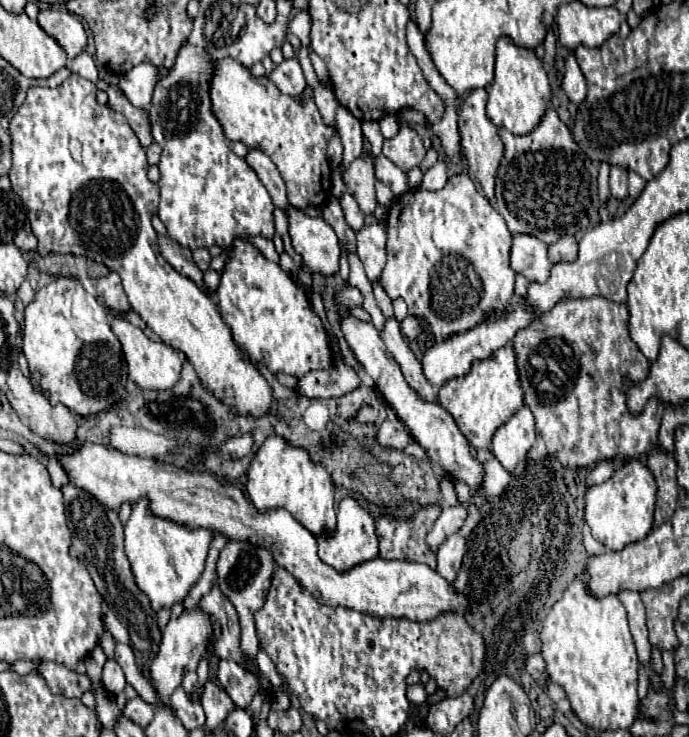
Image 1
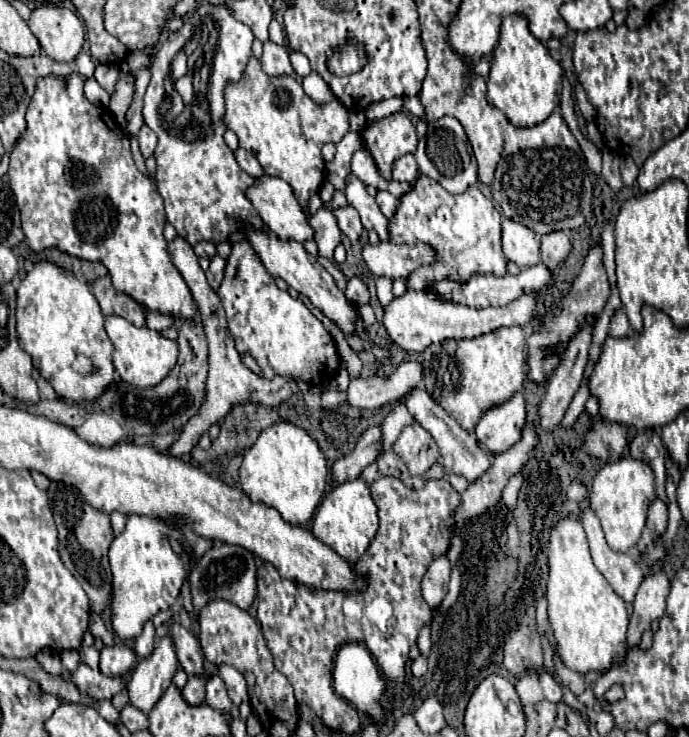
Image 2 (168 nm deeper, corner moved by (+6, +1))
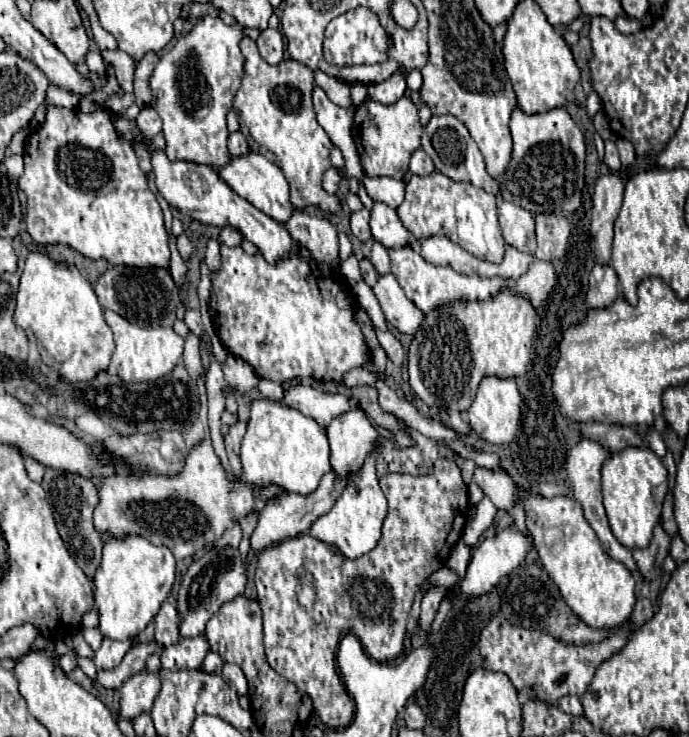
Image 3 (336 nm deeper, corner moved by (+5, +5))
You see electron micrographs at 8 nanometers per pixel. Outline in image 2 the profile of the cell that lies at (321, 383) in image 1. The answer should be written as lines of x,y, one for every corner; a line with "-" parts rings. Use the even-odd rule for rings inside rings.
175,237
173,241
169,241
167,249
169,249
169,255
171,255
173,265
183,275
187,287
191,289
191,295
193,295
193,299
197,303
199,317
201,317
201,323
205,327
205,335
207,335
207,341
209,341
209,377
207,377
207,397
205,397
205,403
203,403
199,415
195,415
193,419
189,419
189,423
183,427
179,441
169,449
169,455
183,457
183,455
187,455
197,445
199,437
203,433
207,433
207,429
211,425
215,425
217,421
221,421
227,415
227,411
233,405
249,399
249,401
265,403
269,407
277,407
277,405
293,399
297,395
309,393
311,391
311,385
305,383
305,381
299,381
299,379
289,379
289,377
265,379
265,377
257,377
255,373
251,373
243,365
243,361
241,361
241,357
239,357
239,353
235,349
233,337
231,337
231,333
227,329
227,319
225,319
223,305
221,305
217,293
209,287
209,283
205,279
205,273
203,273
203,269
197,263
197,255
193,253
193,247
183,237

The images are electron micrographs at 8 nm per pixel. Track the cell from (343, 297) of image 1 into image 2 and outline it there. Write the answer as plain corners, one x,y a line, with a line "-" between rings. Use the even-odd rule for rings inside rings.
351,277
351,279
347,281
347,287
345,287
345,297
347,297
347,301
349,301
353,307
361,307
361,305
369,303
367,285
365,285
359,277

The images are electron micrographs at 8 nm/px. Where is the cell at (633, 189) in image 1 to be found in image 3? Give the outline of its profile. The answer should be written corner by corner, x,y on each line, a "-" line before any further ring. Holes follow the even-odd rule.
618,139
618,141
616,141
616,145
618,145
620,159
622,159
624,167
630,167
630,165
632,165
632,161
634,161
634,147
632,147
632,143
630,143
630,141
626,141
626,139

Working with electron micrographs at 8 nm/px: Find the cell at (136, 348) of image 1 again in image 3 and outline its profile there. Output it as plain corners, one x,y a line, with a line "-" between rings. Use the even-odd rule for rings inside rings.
104,311
108,327
114,331
116,349
112,355
112,365
116,368
118,377
124,381
154,381
168,375
182,357
184,339
174,333
170,327
154,327
140,329
138,325
128,323
114,311

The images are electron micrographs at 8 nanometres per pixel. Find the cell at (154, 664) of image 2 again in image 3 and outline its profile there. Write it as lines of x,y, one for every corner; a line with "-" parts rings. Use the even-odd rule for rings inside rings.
142,671
138,675
134,675
130,681
126,681
126,685
122,685
122,695
120,695
120,719
128,719
134,721
138,715
142,713
150,713
152,703
158,695
160,689
160,681
158,681
158,673
148,673

